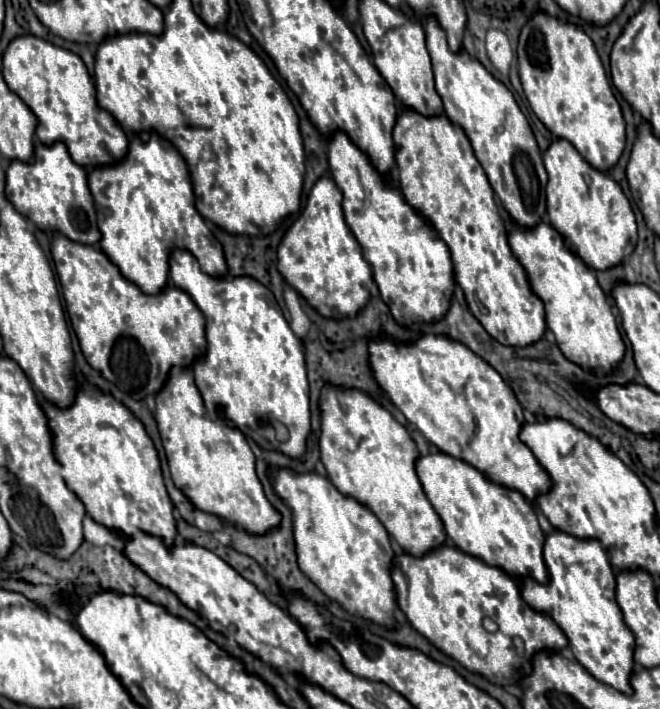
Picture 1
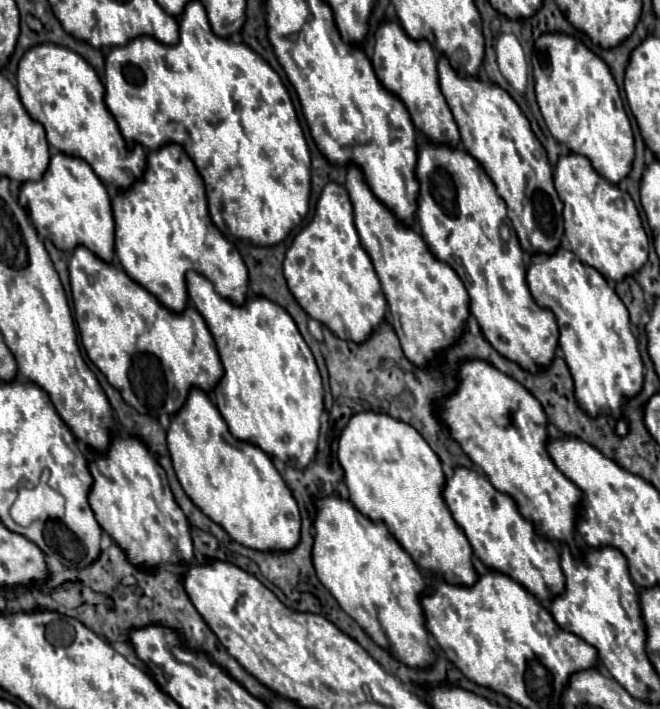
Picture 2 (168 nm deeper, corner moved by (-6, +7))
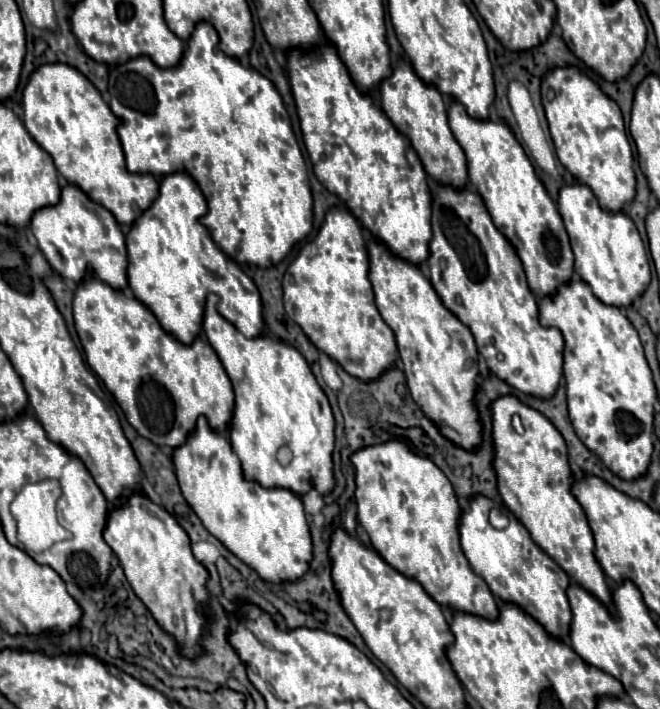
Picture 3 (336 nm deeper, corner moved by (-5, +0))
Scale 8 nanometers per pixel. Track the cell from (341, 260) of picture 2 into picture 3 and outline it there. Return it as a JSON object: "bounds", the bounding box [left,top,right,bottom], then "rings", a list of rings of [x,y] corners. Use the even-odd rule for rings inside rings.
{"bounds":[283,207,397,379],"rings":[[[331,207],[317,237],[305,243],[283,275],[287,315],[301,325],[311,343],[359,379],[375,379],[395,363],[397,345],[379,315],[369,281],[369,259],[361,223],[347,211]]]}

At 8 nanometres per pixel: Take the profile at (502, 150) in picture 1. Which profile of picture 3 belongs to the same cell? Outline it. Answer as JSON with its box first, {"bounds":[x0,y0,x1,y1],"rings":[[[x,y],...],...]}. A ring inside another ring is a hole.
{"bounds":[447,99,573,297],"rings":[[[451,99],[447,113],[451,131],[467,157],[469,183],[483,197],[495,227],[515,247],[527,273],[529,287],[539,297],[547,295],[547,291],[555,291],[559,283],[565,283],[573,275],[573,253],[563,219],[543,181],[537,177],[525,149],[503,119],[475,119],[455,99]]]}

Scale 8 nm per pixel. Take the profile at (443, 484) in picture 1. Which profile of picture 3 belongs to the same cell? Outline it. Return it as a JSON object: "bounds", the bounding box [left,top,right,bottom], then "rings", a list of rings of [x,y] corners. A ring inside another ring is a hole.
{"bounds":[461,495,571,637],"rings":[[[475,495],[469,499],[467,509],[461,511],[461,547],[473,571],[485,579],[489,589],[501,601],[521,605],[523,611],[539,621],[551,635],[567,637],[571,623],[571,609],[565,595],[565,589],[569,585],[567,573],[539,545],[533,543],[527,529],[513,513],[507,513],[509,527],[505,527],[503,531],[493,529],[487,519],[491,507],[493,499],[487,499],[485,495]]]}

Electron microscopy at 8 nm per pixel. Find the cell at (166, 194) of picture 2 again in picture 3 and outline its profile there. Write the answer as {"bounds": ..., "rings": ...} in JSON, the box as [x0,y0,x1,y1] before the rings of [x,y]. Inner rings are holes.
{"bounds":[125,171,263,343],"rings":[[[179,171],[161,177],[157,199],[131,223],[125,235],[127,283],[133,295],[155,311],[163,329],[181,343],[191,343],[201,333],[203,303],[209,293],[219,297],[217,311],[235,323],[243,335],[259,335],[263,331],[259,291],[241,267],[213,243],[207,227],[201,223],[205,213],[203,193],[187,173]]]}

